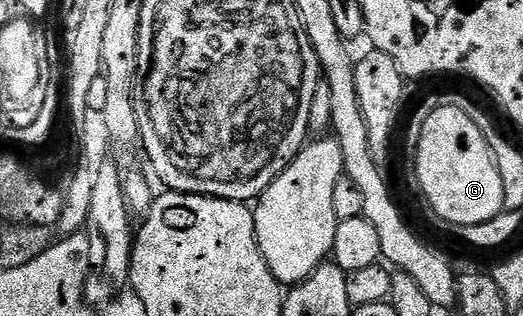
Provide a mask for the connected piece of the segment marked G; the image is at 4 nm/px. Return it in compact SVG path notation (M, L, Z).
M433 107L426 113L427 120L419 131L419 144L415 147L415 175L419 178L419 187L428 205L445 222L452 223L455 229L481 225L503 213L505 189L501 189L501 173L497 173L495 158L491 155L481 129L473 125L473 117L456 107Z

